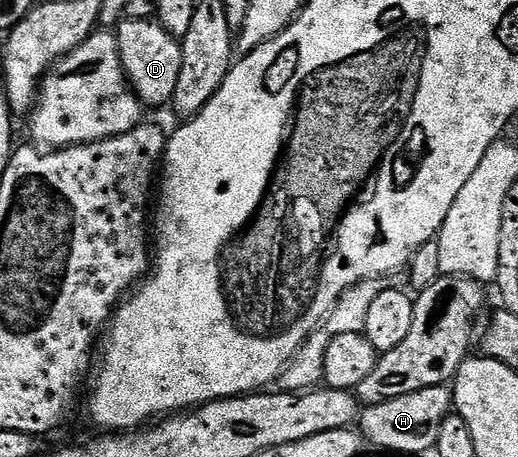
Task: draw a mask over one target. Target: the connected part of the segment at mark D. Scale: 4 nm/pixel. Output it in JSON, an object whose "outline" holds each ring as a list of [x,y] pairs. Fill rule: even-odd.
{"outline":[[[124,19],[115,26],[114,32],[124,76],[128,78],[141,106],[167,106],[174,95],[174,87],[178,87],[178,74],[182,71],[180,41],[171,37],[155,19]]]}

